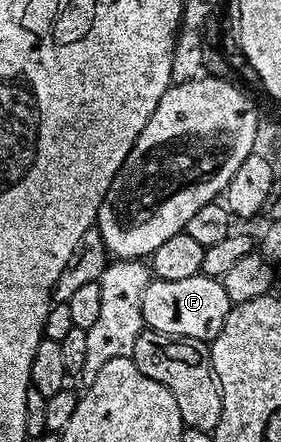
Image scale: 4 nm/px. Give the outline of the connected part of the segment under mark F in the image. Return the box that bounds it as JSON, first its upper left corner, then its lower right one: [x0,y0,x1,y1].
[141,274,233,342]

